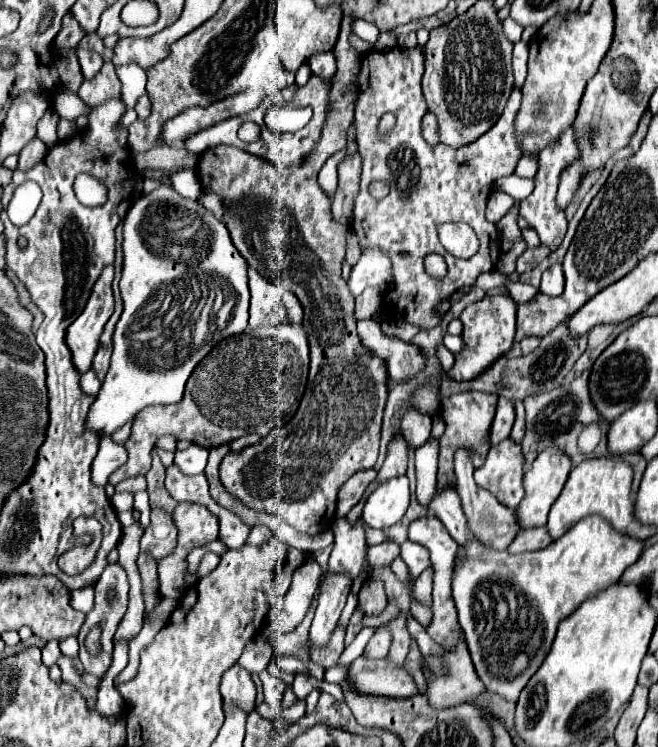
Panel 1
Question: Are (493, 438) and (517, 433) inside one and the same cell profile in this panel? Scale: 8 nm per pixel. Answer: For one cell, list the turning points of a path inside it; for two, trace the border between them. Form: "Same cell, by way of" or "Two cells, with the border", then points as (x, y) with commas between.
Two cells, with the border (509, 438), (515, 421), (514, 402)

